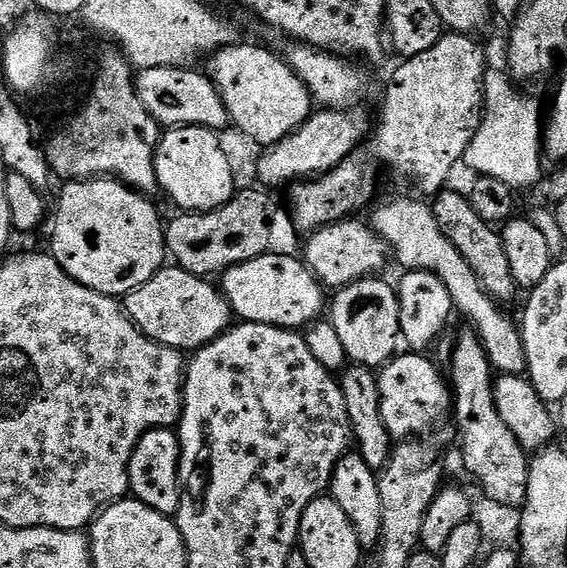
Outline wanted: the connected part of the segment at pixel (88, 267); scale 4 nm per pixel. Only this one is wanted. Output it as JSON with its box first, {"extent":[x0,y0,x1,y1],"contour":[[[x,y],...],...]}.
{"extent":[49,178,169,298],"contour":[[[114,178],[72,180],[66,187],[67,192],[59,196],[59,209],[55,212],[55,229],[51,232],[49,252],[73,279],[81,282],[81,286],[106,296],[122,298],[137,290],[137,286],[149,282],[149,278],[153,278],[153,274],[164,267],[169,256],[165,224],[162,219],[159,221],[158,210],[147,201],[150,199],[144,193]]]}

